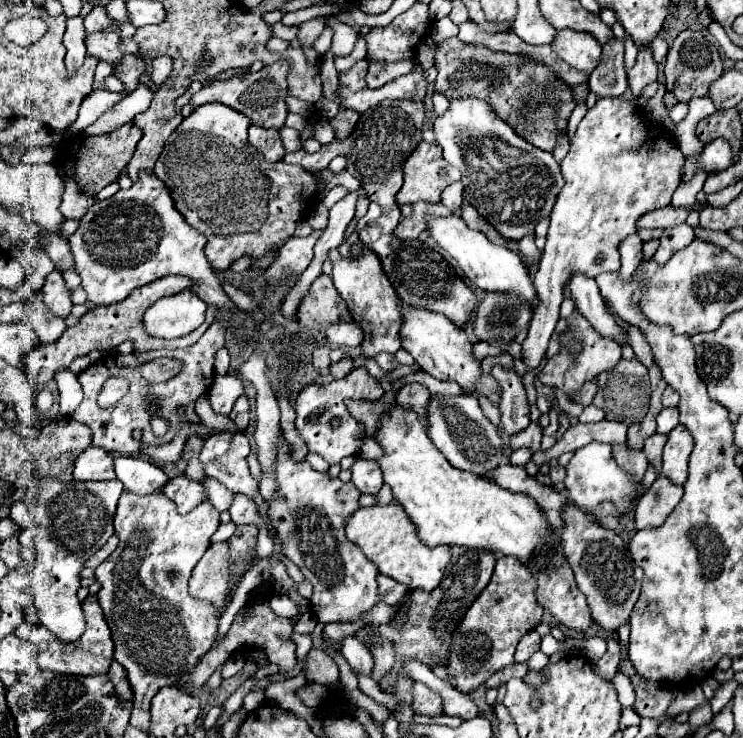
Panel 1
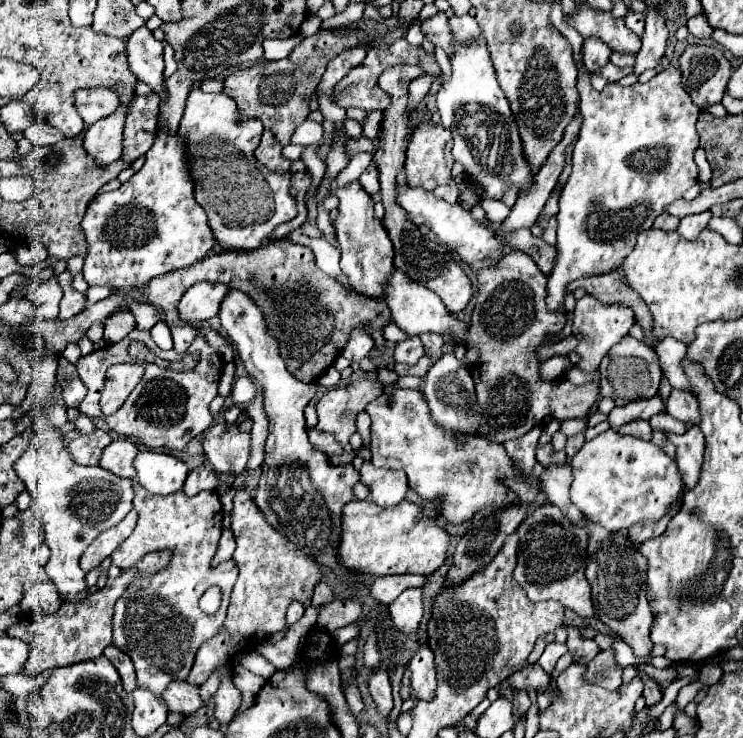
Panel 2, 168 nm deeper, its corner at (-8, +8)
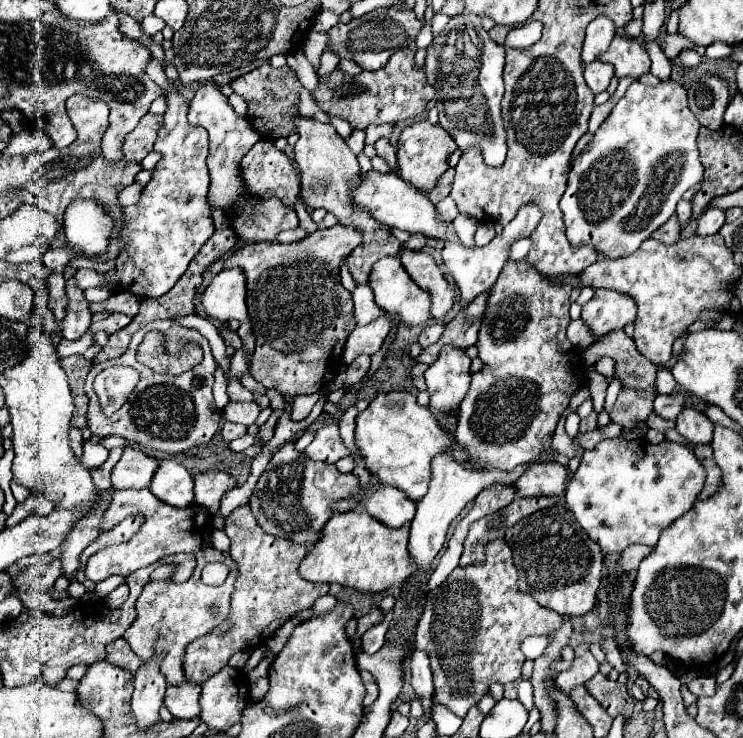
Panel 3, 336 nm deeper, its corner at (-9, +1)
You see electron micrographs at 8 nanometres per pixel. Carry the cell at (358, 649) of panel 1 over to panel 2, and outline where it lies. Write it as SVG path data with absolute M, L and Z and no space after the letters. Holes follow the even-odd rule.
M384 667L372 669L368 689L370 689L370 695L372 695L374 703L378 705L380 715L386 717L390 713L390 709L392 709L392 685L390 685L390 677L384 671Z

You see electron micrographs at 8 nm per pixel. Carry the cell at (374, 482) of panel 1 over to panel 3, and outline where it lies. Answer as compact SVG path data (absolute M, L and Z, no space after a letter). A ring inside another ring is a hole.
M381 484L379 490L365 488L365 510L389 528L401 528L415 516L415 502L405 492Z

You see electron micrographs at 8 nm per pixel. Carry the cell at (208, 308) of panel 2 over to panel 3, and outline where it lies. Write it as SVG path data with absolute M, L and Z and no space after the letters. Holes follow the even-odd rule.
M227 268L227 270L221 270L203 292L203 308L211 320L221 320L221 322L239 320L240 327L237 333L243 347L251 354L255 349L255 337L247 304L245 304L245 296L247 296L247 278L243 270Z

